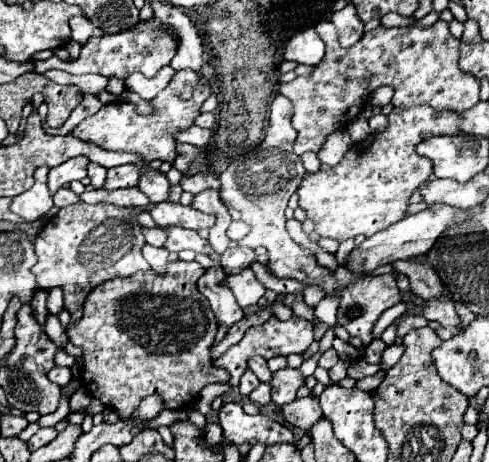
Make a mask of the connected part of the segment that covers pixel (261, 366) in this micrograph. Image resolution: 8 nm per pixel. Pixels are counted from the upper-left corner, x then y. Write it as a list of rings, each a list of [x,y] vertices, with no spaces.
[[[252,357],[252,361],[248,361],[248,367],[254,371],[254,375],[262,381],[268,383],[272,379],[272,371],[268,369],[268,363],[262,357]]]

